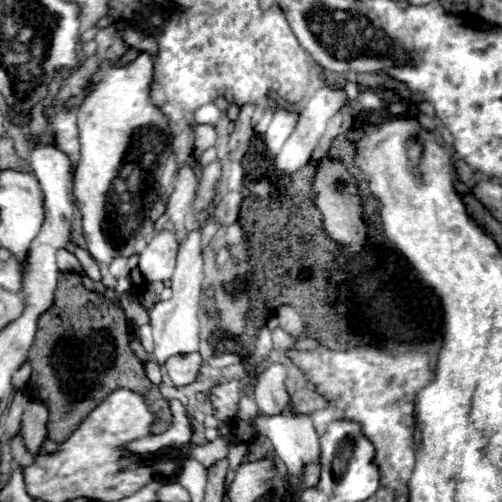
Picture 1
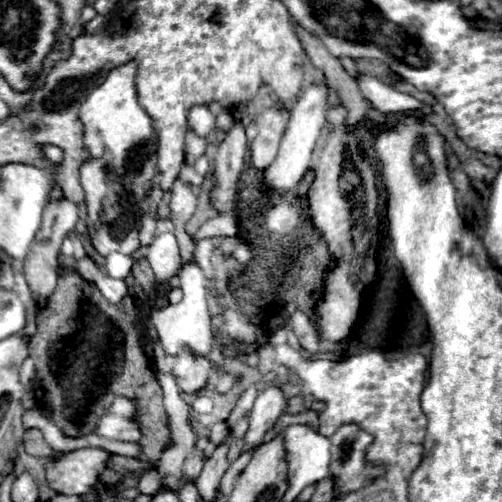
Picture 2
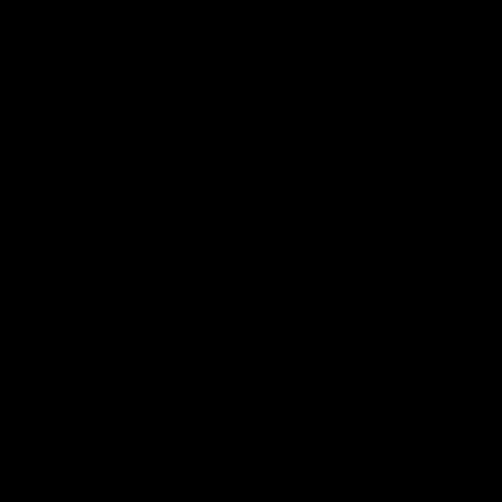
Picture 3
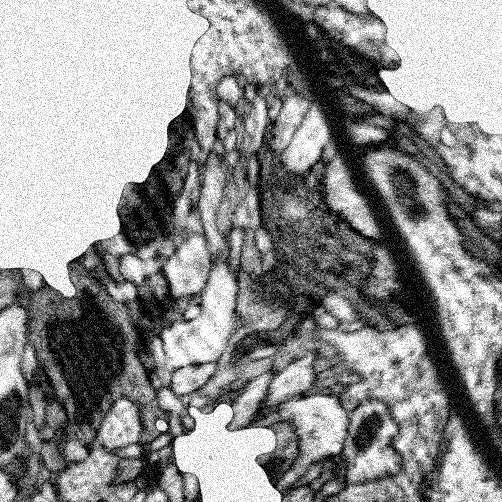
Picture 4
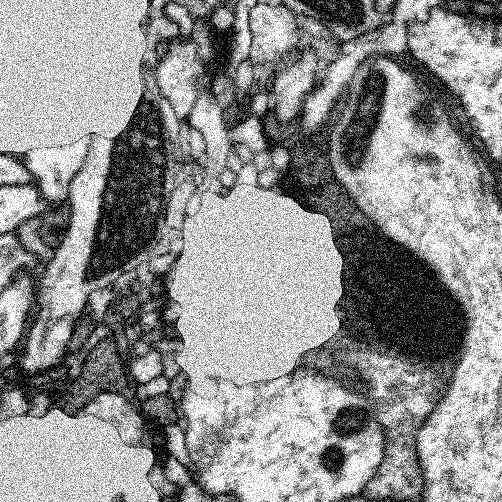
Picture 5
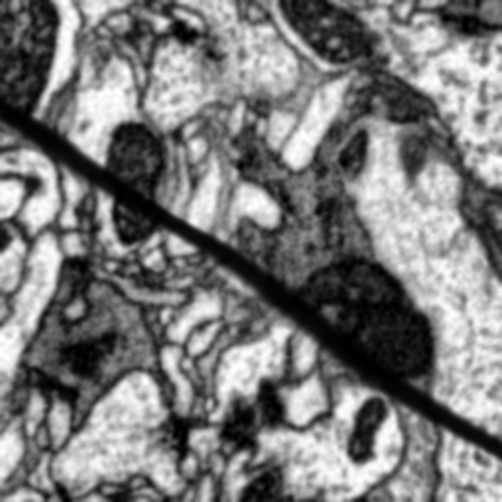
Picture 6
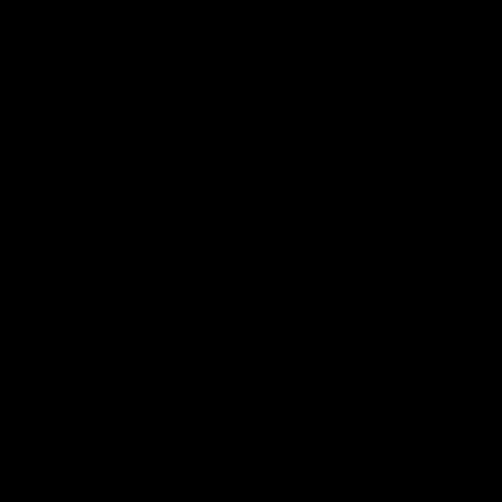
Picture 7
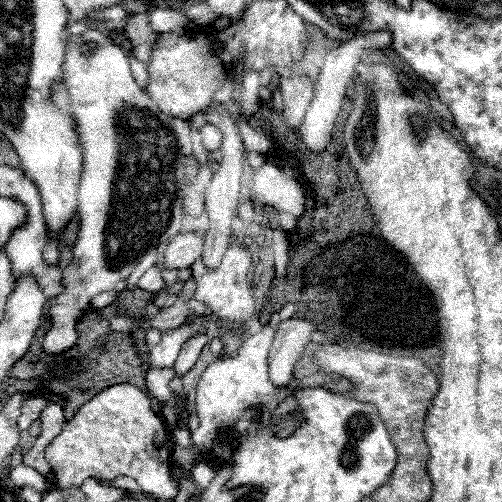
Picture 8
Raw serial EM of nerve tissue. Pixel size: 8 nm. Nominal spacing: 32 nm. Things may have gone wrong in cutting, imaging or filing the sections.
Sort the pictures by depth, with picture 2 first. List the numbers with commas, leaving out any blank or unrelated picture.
2, 4, 1, 6, 8, 5

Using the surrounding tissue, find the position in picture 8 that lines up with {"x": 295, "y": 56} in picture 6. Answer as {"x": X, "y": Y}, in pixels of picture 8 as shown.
{"x": 303, "y": 25}

